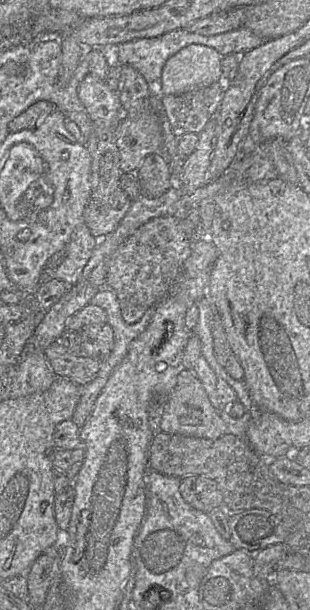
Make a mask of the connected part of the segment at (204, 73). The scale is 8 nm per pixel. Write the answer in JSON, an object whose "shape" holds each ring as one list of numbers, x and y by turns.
{"shape":[[191,44,182,48,163,66,160,95,178,95,218,82,221,59,215,49,204,45]]}

